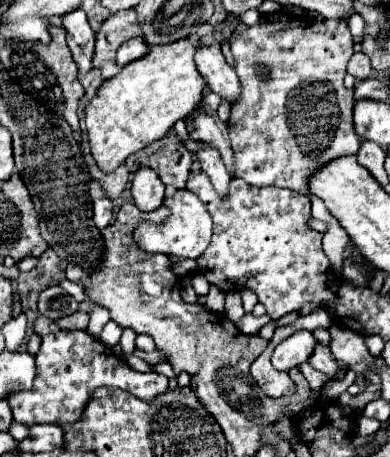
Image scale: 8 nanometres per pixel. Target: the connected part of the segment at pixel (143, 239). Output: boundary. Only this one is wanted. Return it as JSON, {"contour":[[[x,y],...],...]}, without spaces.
{"contour":[[[187,189],[177,191],[173,197],[165,197],[165,207],[171,209],[171,217],[165,223],[161,225],[155,225],[149,221],[139,223],[139,227],[133,233],[137,247],[147,253],[165,253],[175,257],[197,259],[209,247],[211,235],[213,235],[213,223],[211,223],[209,211],[201,203],[201,199]]]}

